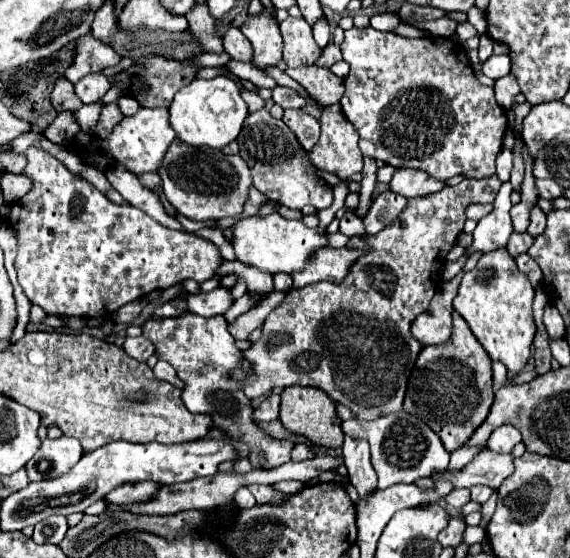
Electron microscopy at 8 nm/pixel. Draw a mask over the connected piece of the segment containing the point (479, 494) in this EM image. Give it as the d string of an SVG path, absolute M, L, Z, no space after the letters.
M478 485L478 487L472 487L470 491L472 491L472 501L476 501L476 503L480 503L480 505L482 505L482 503L486 503L486 501L490 499L490 495L492 495L492 491L494 491L494 489Z

